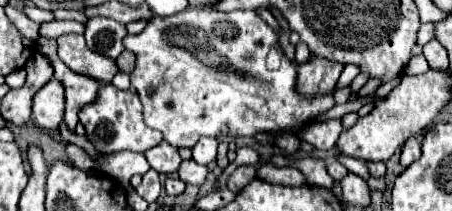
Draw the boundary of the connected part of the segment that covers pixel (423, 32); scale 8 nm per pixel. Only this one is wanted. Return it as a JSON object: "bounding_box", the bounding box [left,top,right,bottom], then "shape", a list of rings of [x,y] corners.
{"bounding_box":[417,22,435,46],"shape":[[[433,22],[422,24],[417,33],[417,44],[424,46],[435,38],[435,27]]]}

